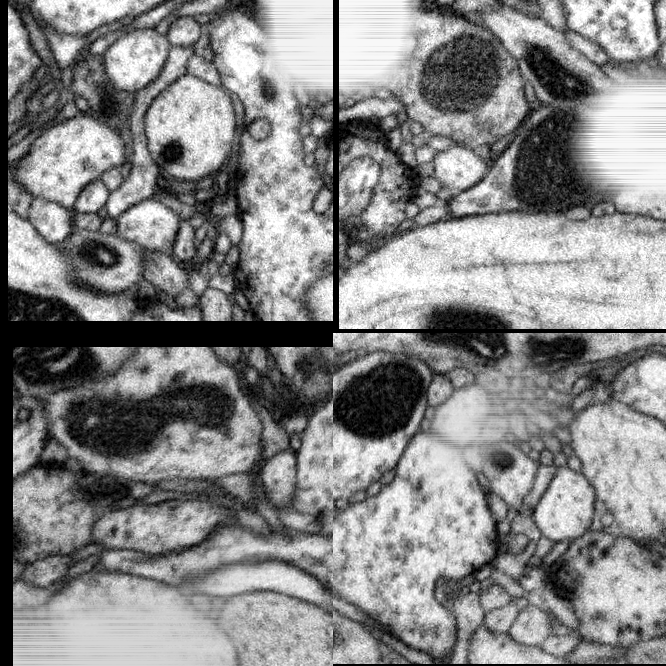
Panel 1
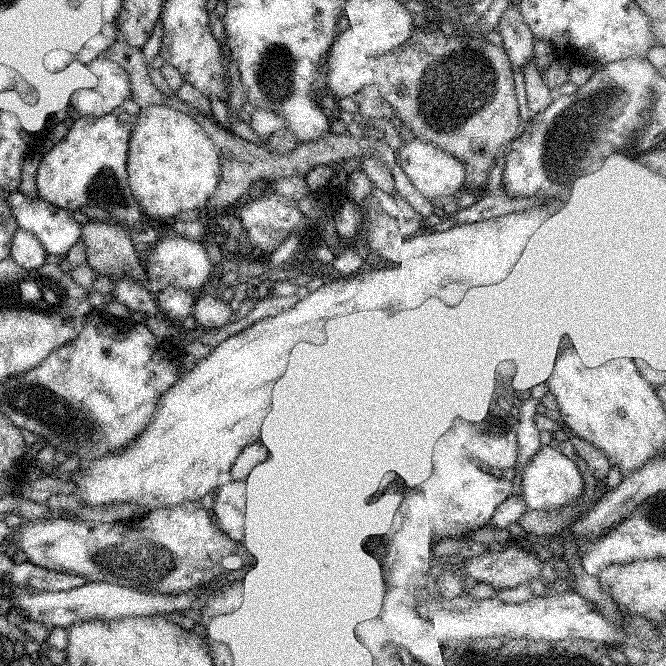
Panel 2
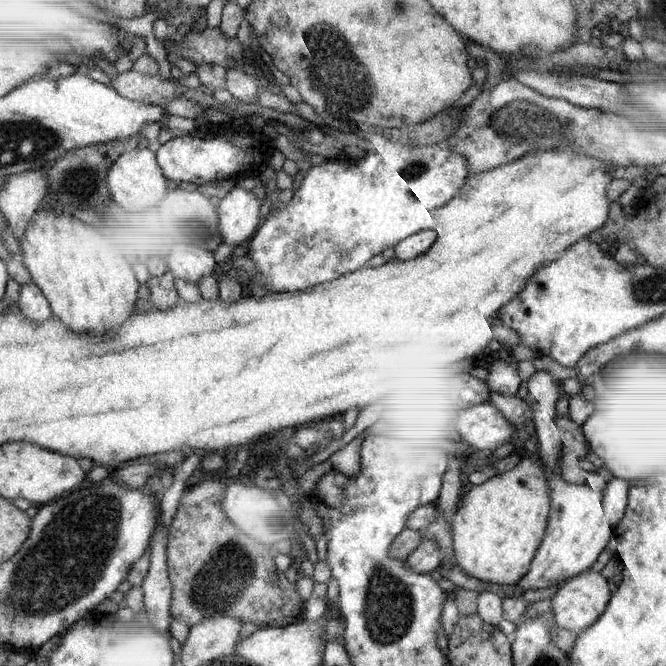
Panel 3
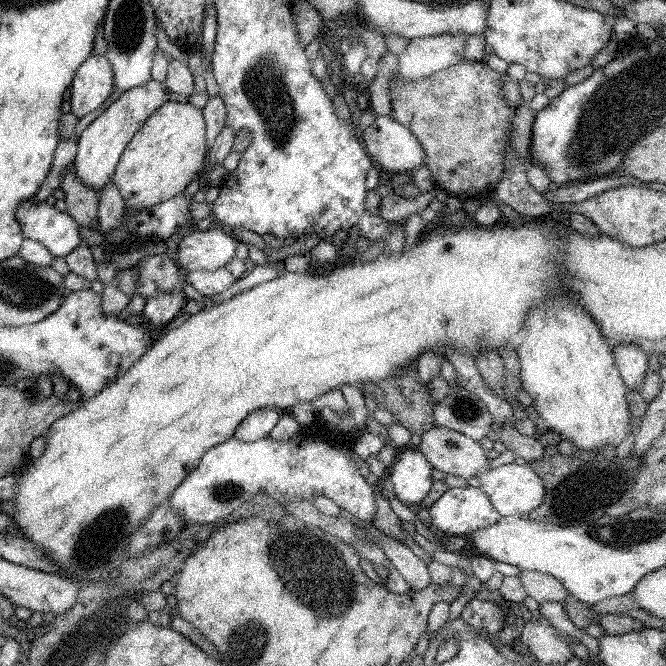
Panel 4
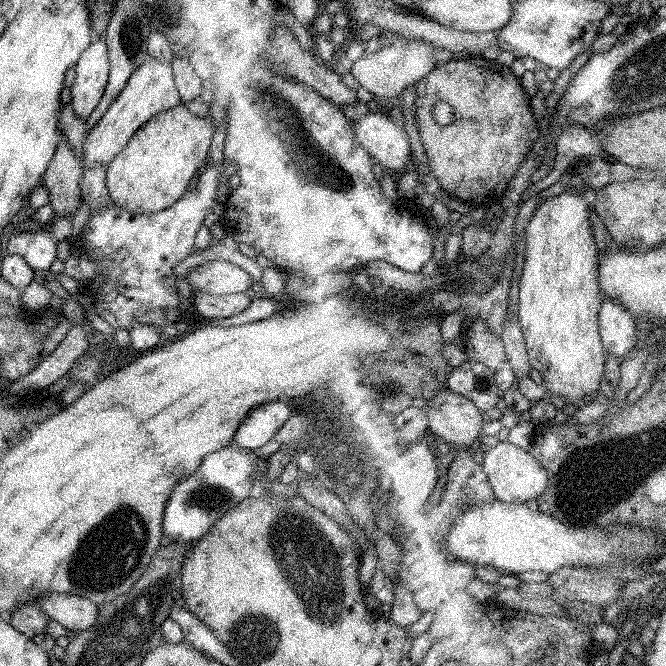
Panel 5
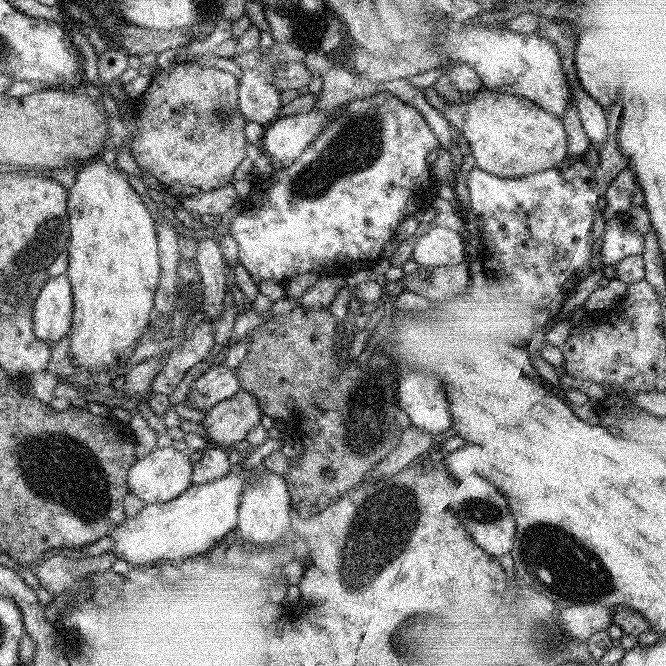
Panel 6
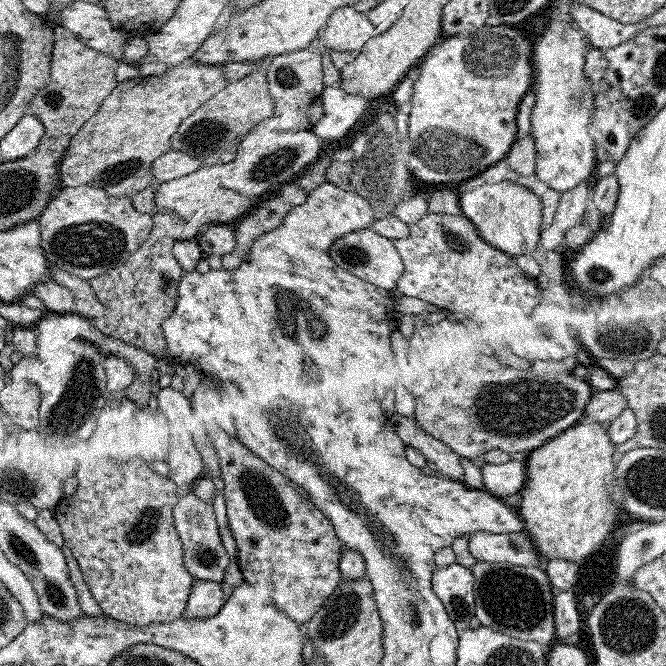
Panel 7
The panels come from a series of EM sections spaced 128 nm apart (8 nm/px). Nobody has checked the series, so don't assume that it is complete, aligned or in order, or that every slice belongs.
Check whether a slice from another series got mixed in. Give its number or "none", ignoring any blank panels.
7

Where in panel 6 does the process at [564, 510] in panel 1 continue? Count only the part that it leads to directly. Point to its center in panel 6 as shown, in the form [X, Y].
[164, 473]

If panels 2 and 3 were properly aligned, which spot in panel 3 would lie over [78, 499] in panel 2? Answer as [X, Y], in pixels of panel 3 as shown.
[583, 190]

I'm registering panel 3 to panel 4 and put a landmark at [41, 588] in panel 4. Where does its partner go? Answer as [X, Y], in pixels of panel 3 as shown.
[617, 70]

